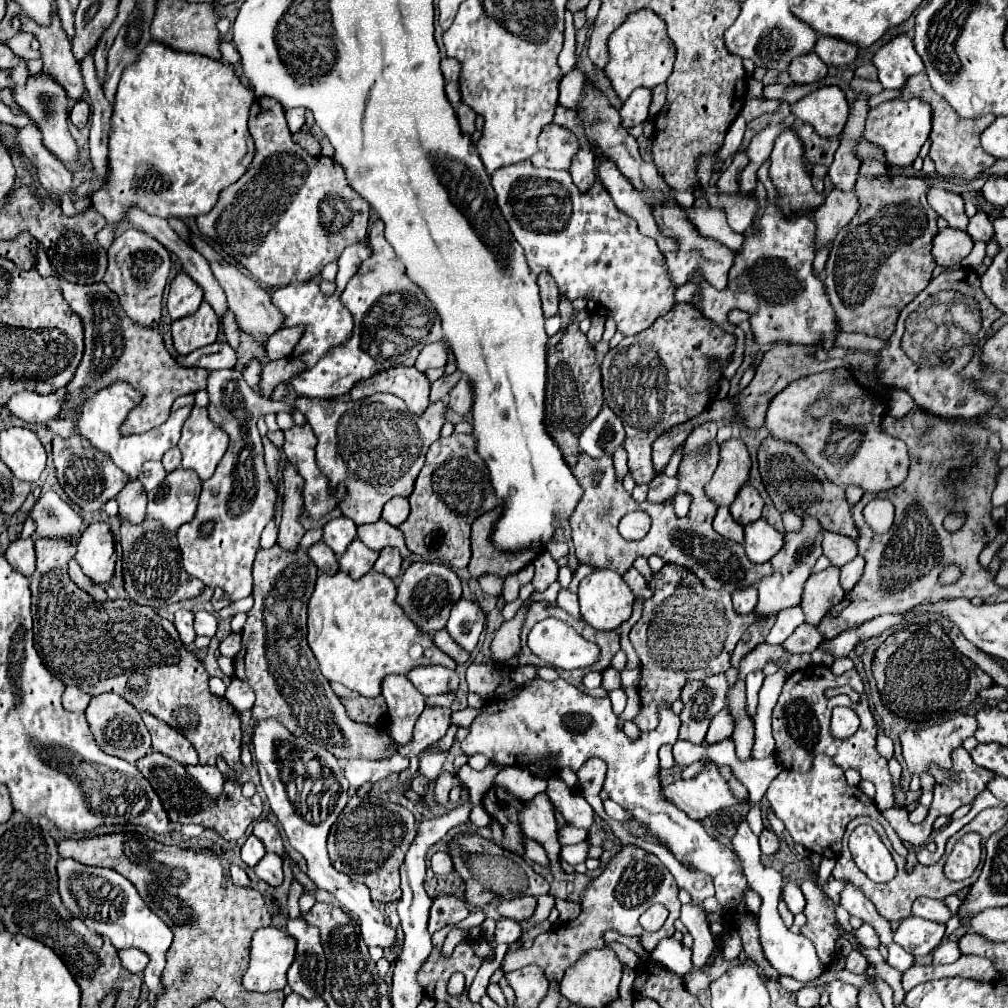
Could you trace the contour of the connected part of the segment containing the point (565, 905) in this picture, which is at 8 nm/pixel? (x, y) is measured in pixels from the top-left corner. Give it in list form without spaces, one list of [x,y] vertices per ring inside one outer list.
[[[557,899],[557,909],[559,909],[563,921],[571,921],[571,919],[575,919],[579,915],[579,905],[577,903],[569,903],[565,899]]]

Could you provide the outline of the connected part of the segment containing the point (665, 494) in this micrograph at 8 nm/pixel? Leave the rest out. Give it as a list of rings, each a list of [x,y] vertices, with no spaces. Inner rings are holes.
[[[665,474],[656,476],[649,483],[647,500],[652,503],[661,503],[672,497],[678,490],[678,477],[667,477]]]

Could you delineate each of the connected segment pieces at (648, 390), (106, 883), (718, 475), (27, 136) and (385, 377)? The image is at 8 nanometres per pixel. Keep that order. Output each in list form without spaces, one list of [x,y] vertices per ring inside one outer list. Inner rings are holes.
[[[677,303],[649,329],[635,337],[625,337],[605,355],[601,363],[605,403],[625,425],[627,435],[623,447],[629,455],[629,469],[637,485],[649,483],[655,477],[651,445],[657,435],[693,419],[709,405],[709,383],[721,377],[719,371],[709,371],[709,359],[727,359],[733,347],[733,335],[709,323],[691,303]]]
[[[59,859],[57,863],[57,877],[59,877],[59,895],[65,903],[65,909],[73,917],[79,917],[89,929],[97,931],[101,937],[111,939],[115,949],[141,949],[151,957],[149,963],[149,983],[147,989],[161,997],[165,993],[163,985],[163,967],[165,967],[165,951],[173,941],[173,931],[163,923],[161,917],[151,913],[145,905],[133,883],[125,879],[121,873],[103,867],[89,867],[81,865],[75,859]]]
[[[729,439],[721,445],[719,465],[713,479],[705,485],[705,493],[715,505],[731,505],[737,491],[749,481],[751,459],[741,439]]]
[[[31,123],[25,127],[15,127],[15,139],[19,153],[37,169],[37,177],[41,187],[59,199],[63,215],[77,215],[91,205],[91,199],[81,199],[75,195],[73,175],[71,171],[57,161],[41,143],[41,133]]]
[[[391,367],[357,383],[351,389],[351,399],[359,401],[373,393],[391,393],[405,401],[409,411],[421,415],[429,405],[429,381],[415,367]]]

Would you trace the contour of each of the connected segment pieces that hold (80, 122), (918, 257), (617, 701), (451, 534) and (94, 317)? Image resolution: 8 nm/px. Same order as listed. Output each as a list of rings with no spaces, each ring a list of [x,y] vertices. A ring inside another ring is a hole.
[[[83,99],[77,101],[75,107],[71,109],[69,119],[71,119],[71,123],[73,123],[77,129],[83,129],[83,127],[87,125],[87,121],[89,121],[89,105],[87,105],[87,101],[83,101]]]
[[[859,175],[855,191],[859,195],[861,207],[847,227],[837,233],[827,259],[827,295],[835,311],[839,331],[865,333],[879,339],[889,339],[895,331],[895,321],[905,305],[909,305],[931,281],[935,269],[935,259],[931,255],[931,239],[937,233],[937,217],[925,199],[929,187],[919,177],[885,175],[867,177]]]
[[[615,689],[615,691],[611,691],[611,693],[609,693],[609,699],[611,699],[611,703],[613,703],[613,711],[615,711],[615,713],[621,713],[621,711],[625,709],[627,695],[625,695],[623,689]]]
[[[453,433],[447,439],[437,439],[425,457],[425,465],[417,477],[413,495],[409,495],[411,513],[399,525],[409,551],[439,561],[449,567],[467,567],[471,559],[469,531],[471,523],[499,505],[489,483],[489,471],[475,453],[471,435]]]
[[[39,247],[39,251],[37,251],[35,269],[43,277],[53,277],[59,281],[63,297],[67,299],[71,309],[81,317],[83,333],[85,333],[83,359],[75,371],[71,383],[65,385],[65,389],[73,391],[73,395],[69,395],[69,403],[65,403],[65,407],[61,409],[61,415],[57,415],[55,419],[77,421],[81,417],[79,407],[85,405],[87,399],[91,399],[103,387],[113,385],[115,381],[125,381],[133,389],[141,391],[143,397],[141,397],[139,405],[133,407],[129,411],[129,415],[125,417],[125,421],[121,425],[123,433],[125,435],[145,433],[145,431],[167,421],[171,403],[177,397],[205,389],[207,371],[201,367],[185,369],[185,367],[177,365],[175,359],[165,349],[165,343],[163,343],[159,329],[141,327],[139,323],[133,323],[133,319],[129,319],[129,315],[125,315],[125,311],[121,311],[121,303],[119,303],[117,295],[113,295],[113,291],[109,291],[109,287],[103,281],[93,283],[93,285],[77,285],[77,283],[63,281],[59,277],[59,273],[51,267],[43,247]]]

